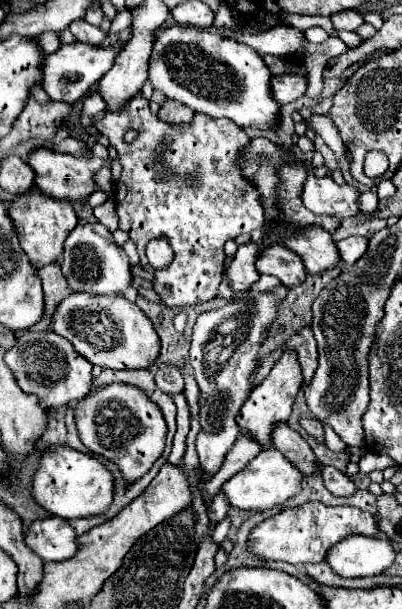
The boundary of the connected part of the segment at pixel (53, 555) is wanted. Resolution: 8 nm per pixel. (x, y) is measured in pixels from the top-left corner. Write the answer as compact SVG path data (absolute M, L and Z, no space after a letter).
M58 516L34 522L24 540L44 562L68 560L78 552L78 534L64 518Z

